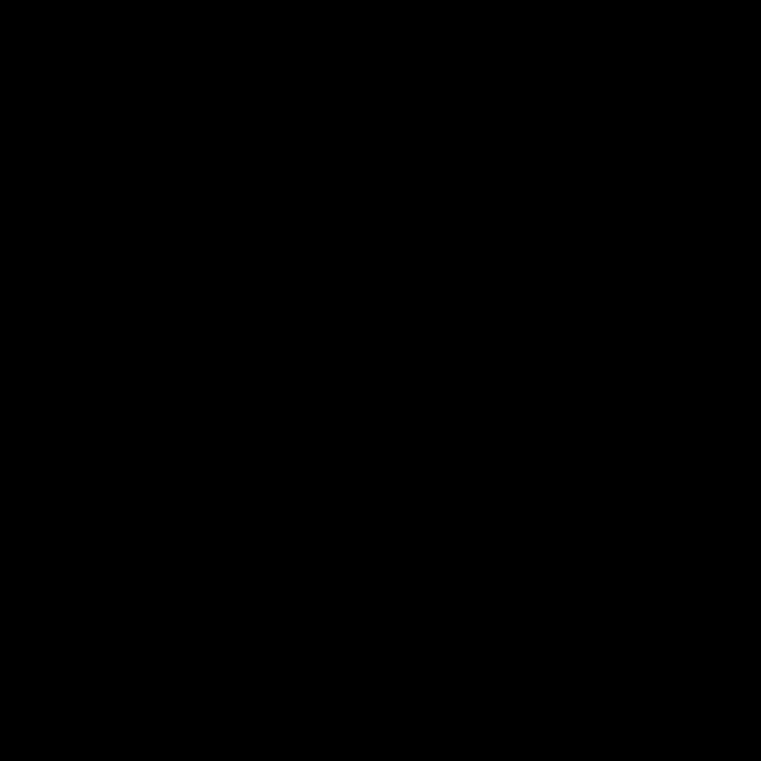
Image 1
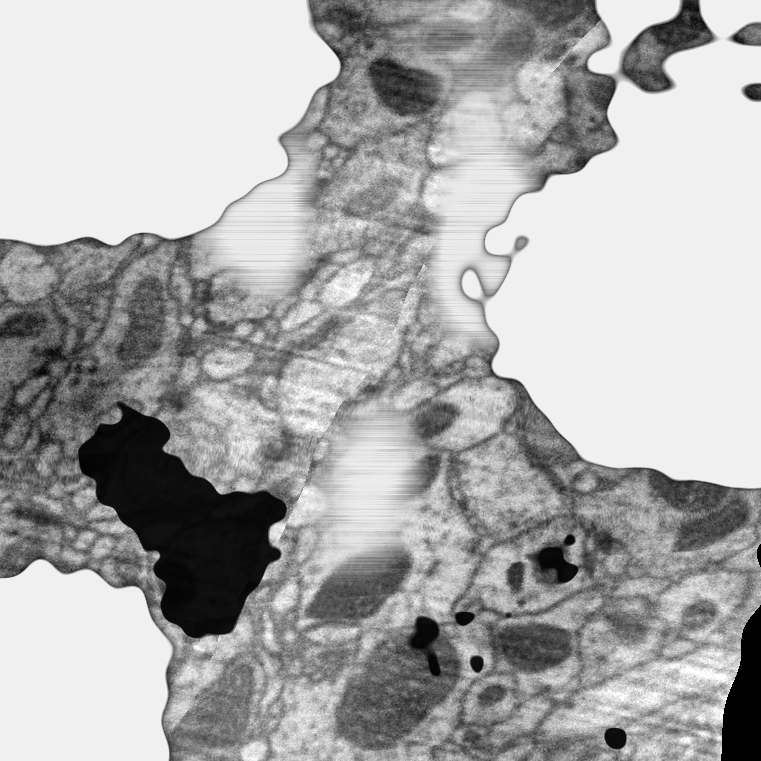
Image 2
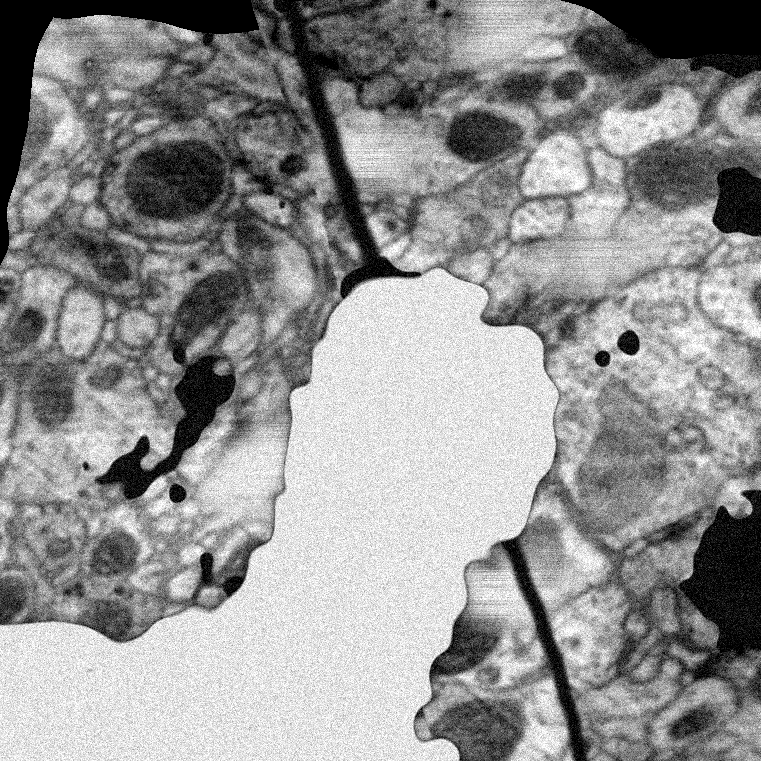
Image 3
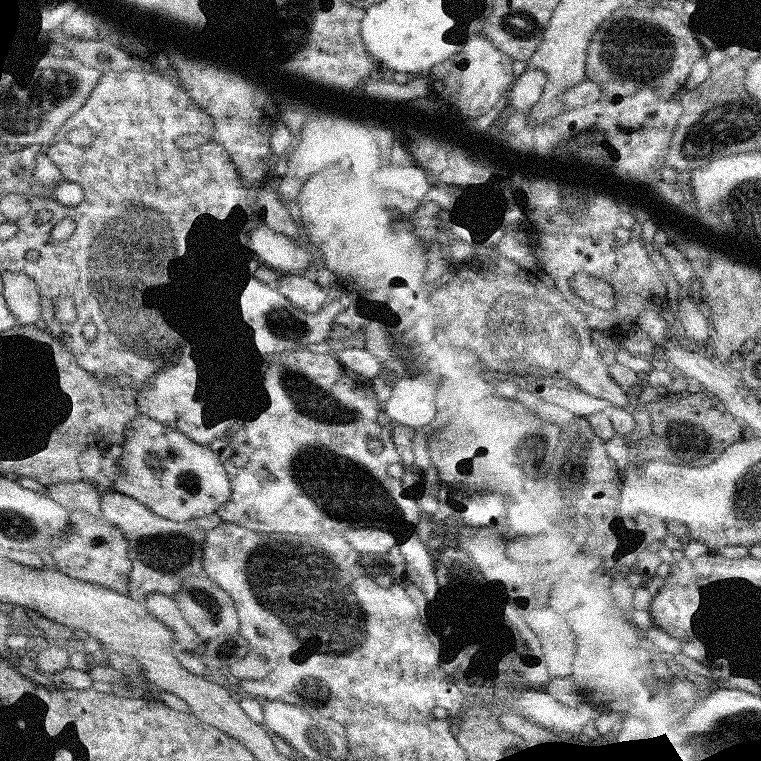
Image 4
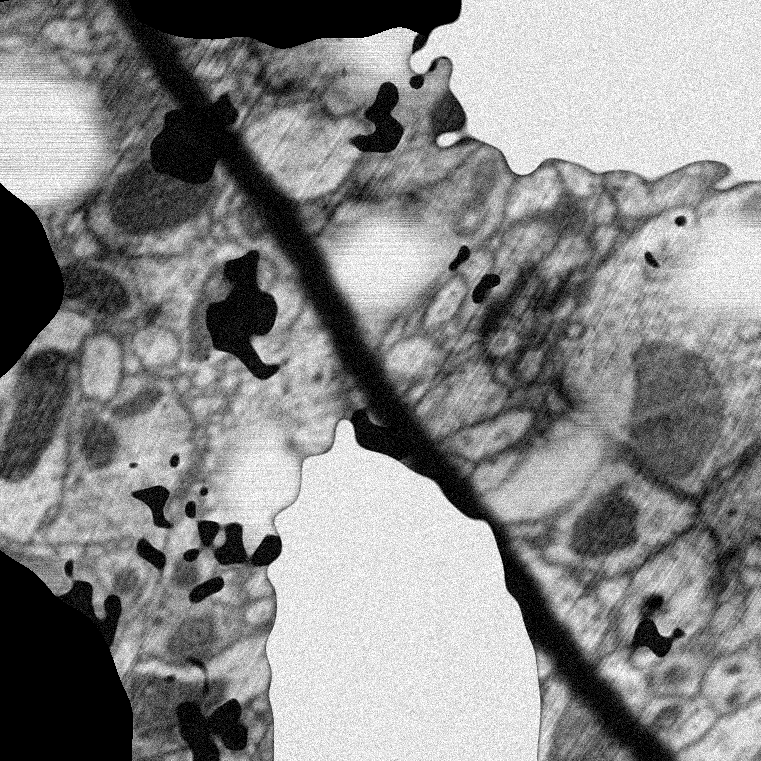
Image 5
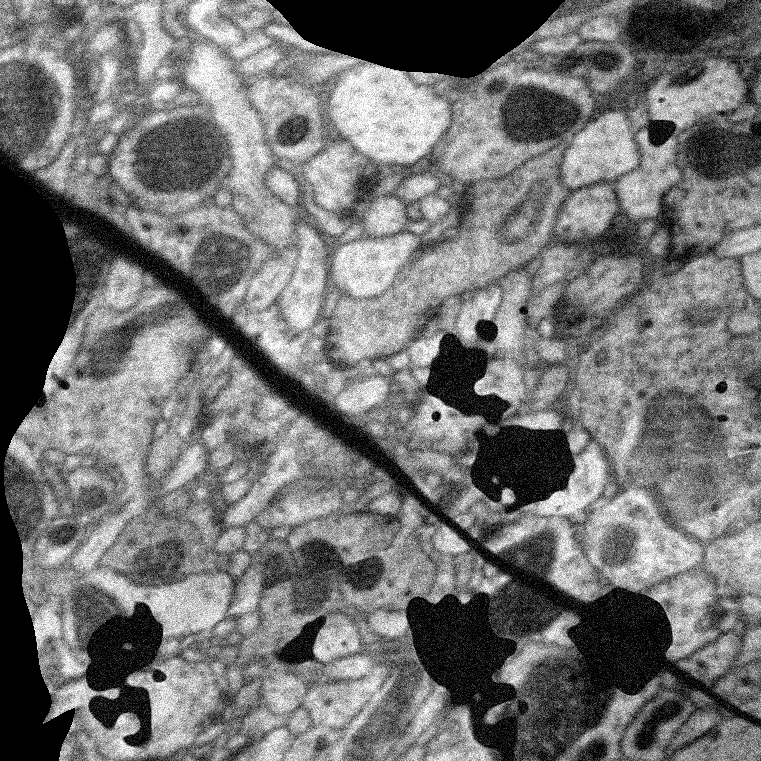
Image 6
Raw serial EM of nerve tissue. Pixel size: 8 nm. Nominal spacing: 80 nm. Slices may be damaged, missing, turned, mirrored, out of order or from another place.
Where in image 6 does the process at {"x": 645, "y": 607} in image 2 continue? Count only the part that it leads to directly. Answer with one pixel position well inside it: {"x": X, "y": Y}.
{"x": 738, "y": 699}

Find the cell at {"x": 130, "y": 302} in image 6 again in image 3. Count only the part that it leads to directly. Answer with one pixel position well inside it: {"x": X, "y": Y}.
{"x": 81, "y": 319}

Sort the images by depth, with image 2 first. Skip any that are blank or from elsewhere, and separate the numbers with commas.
2, 4, 6, 5, 3

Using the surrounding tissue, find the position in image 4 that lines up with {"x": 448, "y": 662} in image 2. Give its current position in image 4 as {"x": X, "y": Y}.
{"x": 255, "y": 569}

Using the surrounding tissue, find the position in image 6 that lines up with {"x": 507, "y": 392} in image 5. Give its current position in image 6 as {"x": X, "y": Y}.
{"x": 532, "y": 399}

